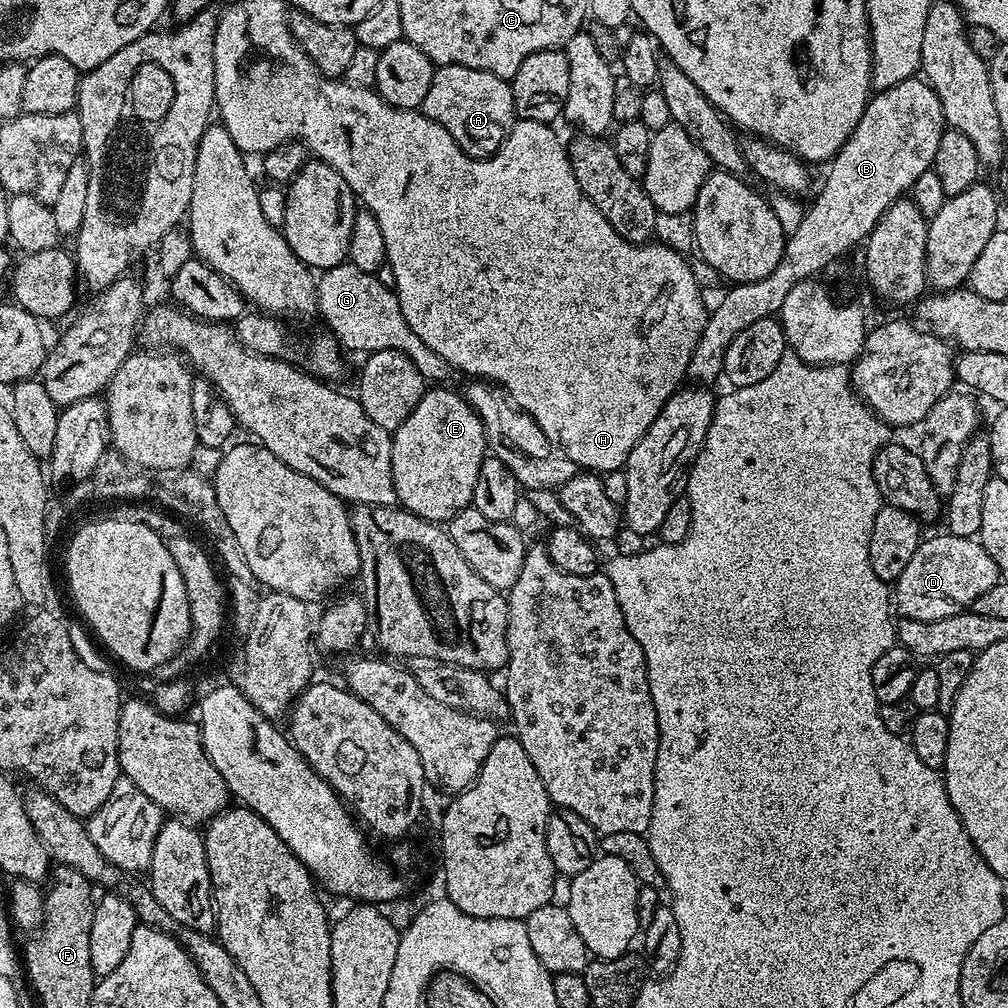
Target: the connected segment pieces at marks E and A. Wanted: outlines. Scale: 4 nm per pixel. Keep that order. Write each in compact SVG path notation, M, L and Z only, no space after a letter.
M429 387L424 393L424 397L418 402L418 406L414 406L414 410L410 414L410 418L406 418L406 422L402 422L402 426L396 429L392 436L392 477L394 478L394 490L396 491L396 499L399 507L406 512L413 512L416 516L421 516L424 520L433 522L447 522L452 520L462 509L469 507L472 503L472 495L474 494L474 485L478 482L478 469L482 466L484 457L489 451L487 438L484 436L483 422L480 416L464 399L459 391L451 392L448 388L432 388Z
M442 64L433 71L430 90L426 90L426 98L422 105L424 115L438 122L458 142L458 146L468 156L487 158L493 156L504 144L504 139L512 131L516 115L516 103L512 93L512 85L498 74L490 74L486 70L467 68L457 64Z

